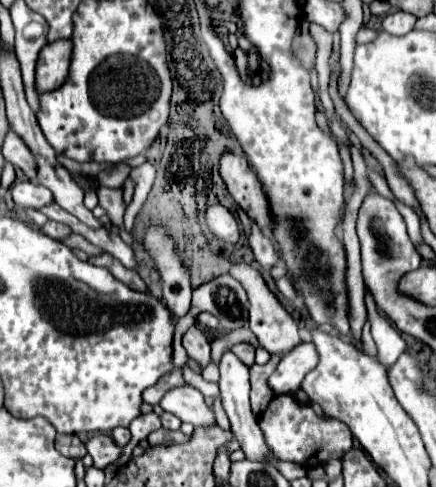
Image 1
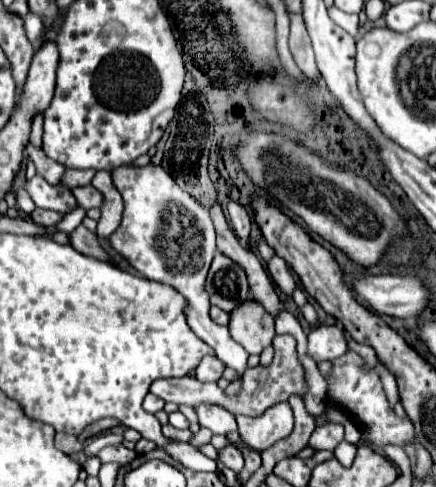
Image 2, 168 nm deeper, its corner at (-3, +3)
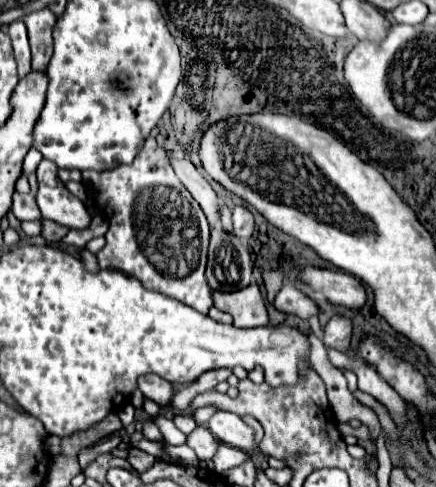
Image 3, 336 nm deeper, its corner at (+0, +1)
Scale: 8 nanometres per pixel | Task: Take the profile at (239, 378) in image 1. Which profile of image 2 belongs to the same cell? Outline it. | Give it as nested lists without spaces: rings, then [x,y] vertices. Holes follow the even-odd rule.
[[[119,166],[111,172],[113,184],[123,196],[123,220],[121,226],[111,234],[111,246],[123,254],[123,258],[137,268],[149,280],[173,286],[187,300],[185,316],[191,330],[213,348],[215,356],[237,370],[235,382],[241,382],[247,370],[249,354],[229,336],[229,326],[219,326],[209,318],[209,296],[203,288],[207,270],[217,252],[215,248],[215,228],[209,212],[181,190],[171,174],[161,166]]]

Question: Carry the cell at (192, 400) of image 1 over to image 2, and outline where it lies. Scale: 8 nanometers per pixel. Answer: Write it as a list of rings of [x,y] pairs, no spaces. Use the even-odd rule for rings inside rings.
[[[199,404],[199,406],[195,406],[195,412],[199,418],[199,424],[203,428],[209,428],[215,434],[227,434],[229,430],[237,430],[235,416],[223,406]]]

